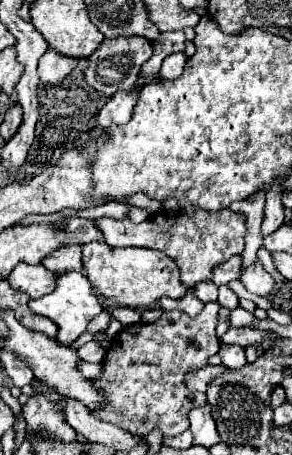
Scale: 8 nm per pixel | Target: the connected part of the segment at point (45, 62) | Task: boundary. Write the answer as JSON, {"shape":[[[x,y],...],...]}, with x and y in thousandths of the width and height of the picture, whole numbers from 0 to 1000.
{"shape":[[[164,110],[144,127],[137,127],[137,141],[130,141],[130,163],[137,163],[137,176],[151,185],[199,185],[212,180],[274,136],[253,132],[253,127],[233,127],[233,123],[212,123],[212,119],[192,119],[185,110]]]}

